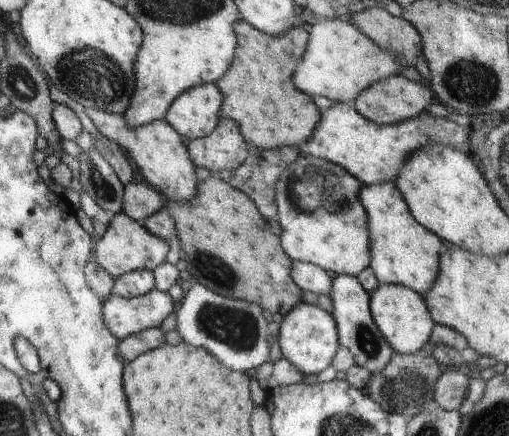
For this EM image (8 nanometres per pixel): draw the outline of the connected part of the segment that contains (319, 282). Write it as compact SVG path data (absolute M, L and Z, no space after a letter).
M294 261L292 279L303 292L312 292L318 296L329 296L332 288L332 279L328 272L310 262Z

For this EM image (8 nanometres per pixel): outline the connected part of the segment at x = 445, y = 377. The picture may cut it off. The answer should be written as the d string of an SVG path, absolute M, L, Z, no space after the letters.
M461 371L444 372L434 388L434 403L446 411L459 411L468 393L469 380Z

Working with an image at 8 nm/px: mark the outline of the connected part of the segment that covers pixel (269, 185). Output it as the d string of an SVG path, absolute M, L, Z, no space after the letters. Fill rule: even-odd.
M247 145L248 156L245 161L233 171L222 169L217 172L219 177L230 186L242 190L250 200L256 204L256 208L266 216L274 218L276 216L276 202L274 202L275 184L280 178L280 174L288 164L294 162L300 156L301 150L298 148L276 148L276 150L260 150L256 146ZM288 150L288 152L286 152Z

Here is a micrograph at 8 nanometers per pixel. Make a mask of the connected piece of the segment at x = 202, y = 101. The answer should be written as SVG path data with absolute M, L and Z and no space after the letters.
M200 84L182 92L165 116L165 122L174 131L188 140L208 136L219 121L222 94L214 84Z

